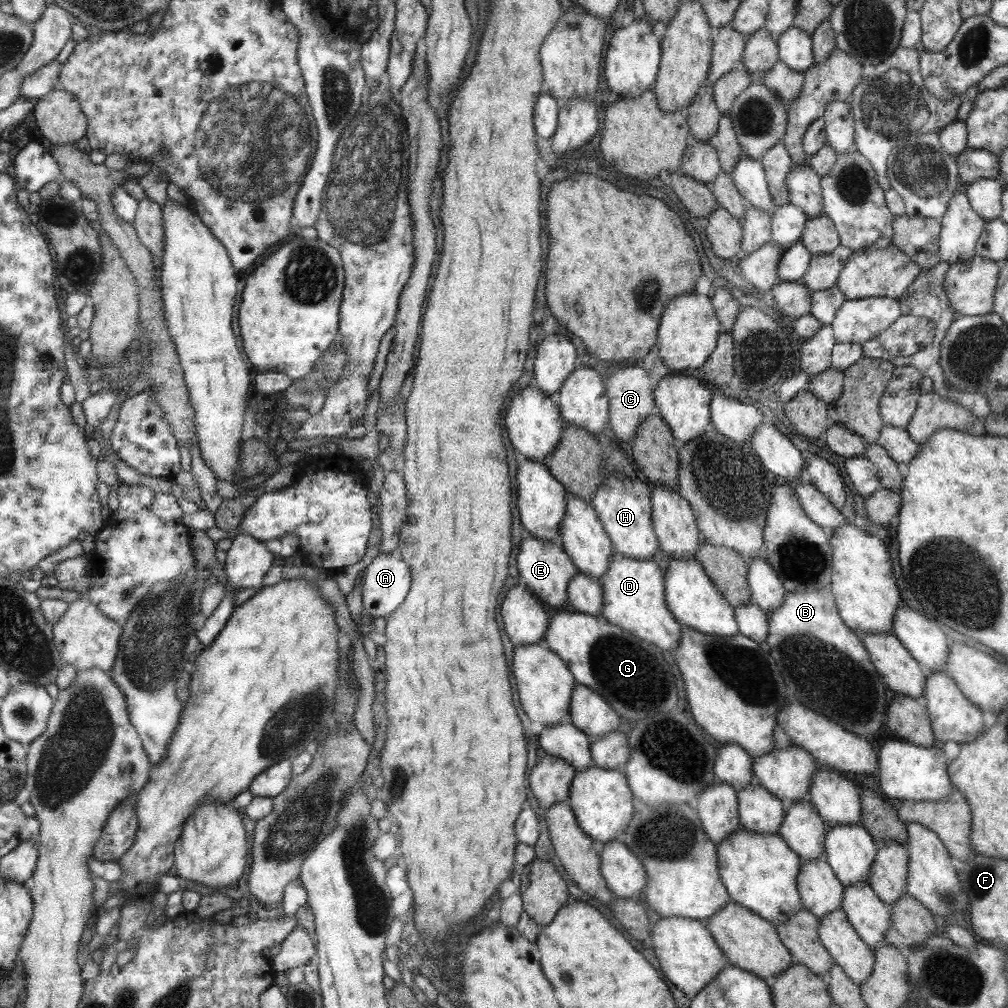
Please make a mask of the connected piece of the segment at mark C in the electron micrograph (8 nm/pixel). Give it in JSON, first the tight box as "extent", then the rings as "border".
{"extent":[605,364,653,443],"border":[[[637,364],[623,367],[605,378],[605,391],[609,400],[607,424],[617,438],[627,443],[633,439],[637,426],[653,410],[653,396],[651,396],[651,386],[647,380],[649,380],[647,372],[643,368],[637,368]]]}

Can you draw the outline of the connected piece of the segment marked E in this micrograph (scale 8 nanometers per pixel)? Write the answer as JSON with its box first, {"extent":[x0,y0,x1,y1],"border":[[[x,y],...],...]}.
{"extent":[515,534,579,611],"border":[[[523,534],[519,546],[515,560],[521,583],[537,594],[541,601],[545,601],[552,611],[560,610],[565,604],[565,600],[568,600],[569,579],[579,573],[576,565],[563,550],[561,544]]]}

